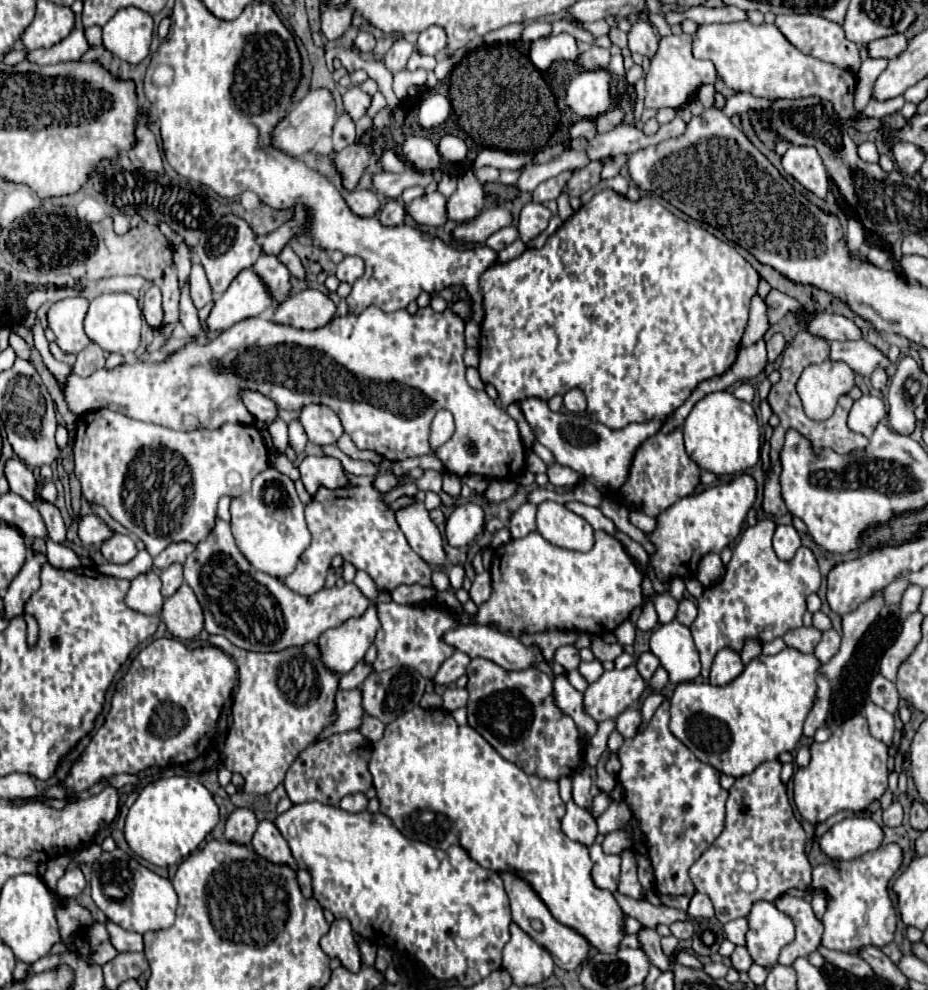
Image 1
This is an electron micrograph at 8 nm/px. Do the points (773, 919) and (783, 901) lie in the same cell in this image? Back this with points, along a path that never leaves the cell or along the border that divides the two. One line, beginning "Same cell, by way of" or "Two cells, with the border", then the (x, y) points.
Two cells, with the border (775, 903), (781, 912), (791, 917), (796, 932), (794, 940), (781, 950), (777, 964)

